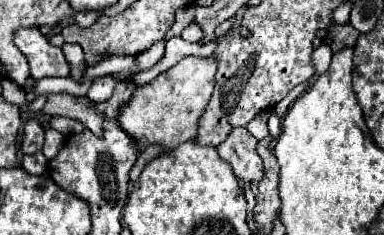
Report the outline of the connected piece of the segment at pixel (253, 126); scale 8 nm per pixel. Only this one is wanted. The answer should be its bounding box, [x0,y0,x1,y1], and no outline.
[246,111,269,140]

